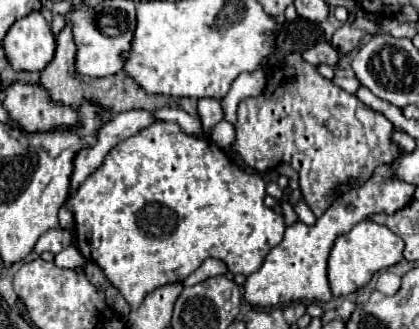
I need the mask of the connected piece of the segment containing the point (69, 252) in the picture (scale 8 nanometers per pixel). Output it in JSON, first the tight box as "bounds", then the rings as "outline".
{"bounds":[55,246,85,268],"outline":[[[69,246],[69,248],[65,248],[63,252],[59,252],[57,256],[55,256],[55,264],[59,266],[59,268],[83,268],[85,266],[85,258],[81,256],[81,252],[77,250],[77,248],[73,248],[73,246]]]}

